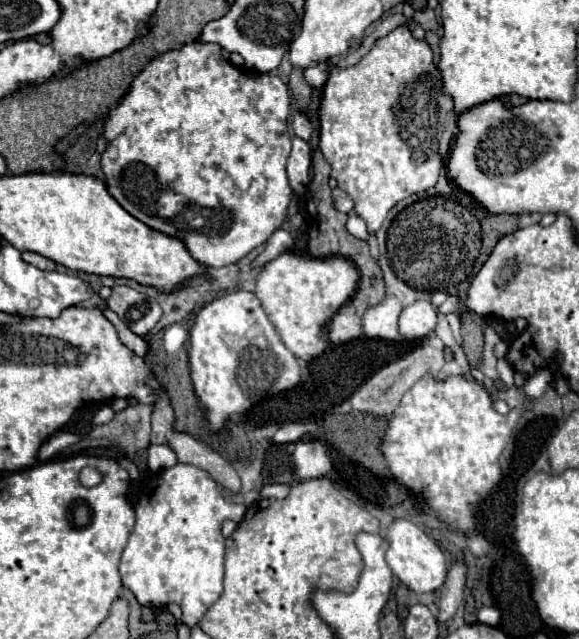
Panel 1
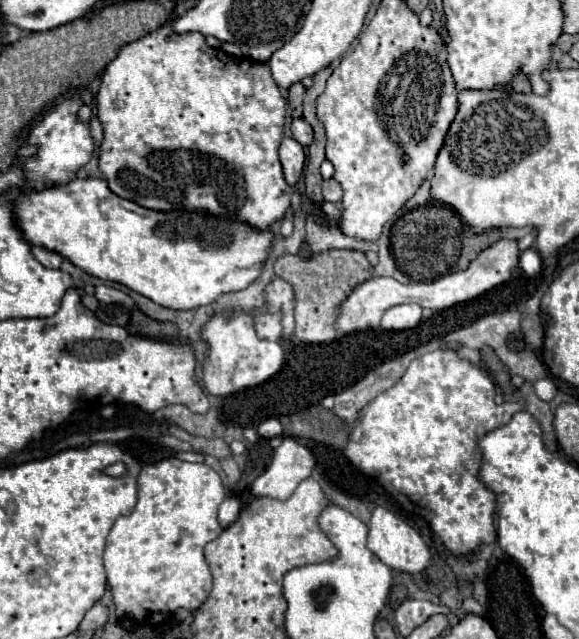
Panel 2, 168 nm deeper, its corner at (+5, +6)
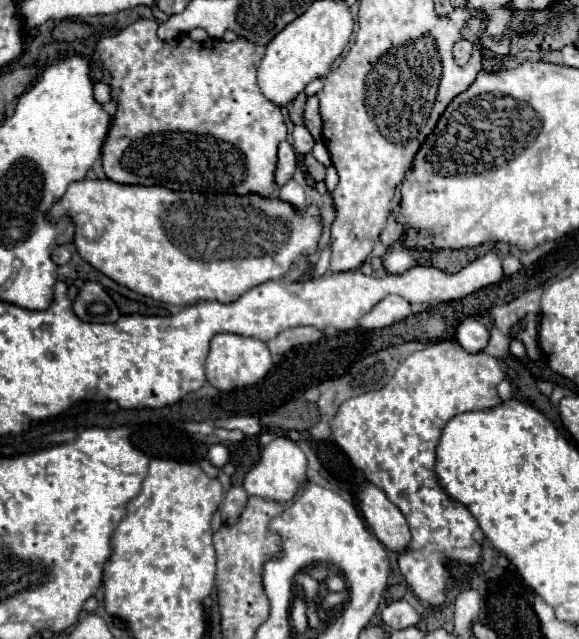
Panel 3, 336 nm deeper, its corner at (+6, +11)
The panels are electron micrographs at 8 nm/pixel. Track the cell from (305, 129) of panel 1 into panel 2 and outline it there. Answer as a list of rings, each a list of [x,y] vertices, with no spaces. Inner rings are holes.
[[[298,117],[298,119],[292,121],[292,137],[294,137],[300,145],[306,147],[306,145],[310,145],[312,139],[314,139],[312,127],[310,127],[302,117]]]

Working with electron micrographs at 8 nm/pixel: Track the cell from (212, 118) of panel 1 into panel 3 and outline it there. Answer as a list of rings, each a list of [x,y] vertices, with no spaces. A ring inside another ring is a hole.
[[[135,22],[111,36],[97,40],[97,52],[111,74],[111,96],[119,102],[109,136],[103,144],[103,170],[119,184],[165,186],[185,192],[219,194],[275,194],[277,146],[287,138],[281,110],[259,90],[257,66],[265,48],[245,38],[233,42],[207,40],[193,42],[179,36],[169,42],[157,38],[157,22]]]

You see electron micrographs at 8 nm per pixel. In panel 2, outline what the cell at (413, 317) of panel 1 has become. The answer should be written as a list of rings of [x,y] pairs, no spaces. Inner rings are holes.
[[[408,303],[408,305],[396,305],[390,307],[384,313],[382,319],[382,329],[386,331],[404,331],[404,329],[412,329],[420,323],[422,319],[422,307],[416,303]]]

